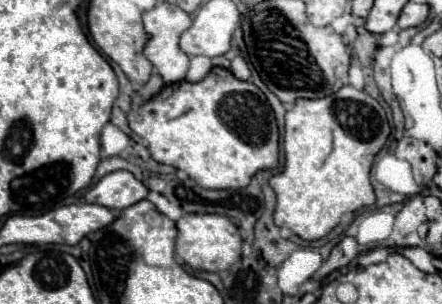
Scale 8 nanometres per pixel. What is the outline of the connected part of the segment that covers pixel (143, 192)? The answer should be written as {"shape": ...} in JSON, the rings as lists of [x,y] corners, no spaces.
{"shape":[[[114,171],[104,175],[86,195],[88,203],[98,203],[114,211],[122,211],[146,199],[148,187],[138,181],[130,171]]]}

